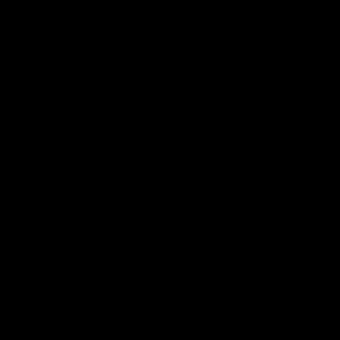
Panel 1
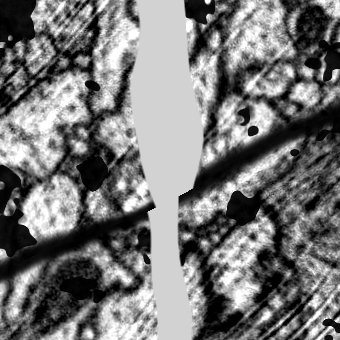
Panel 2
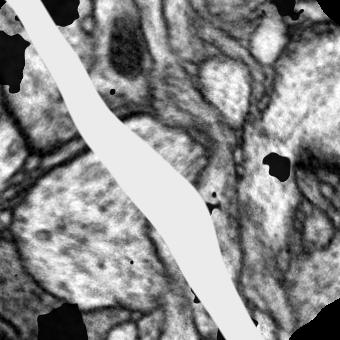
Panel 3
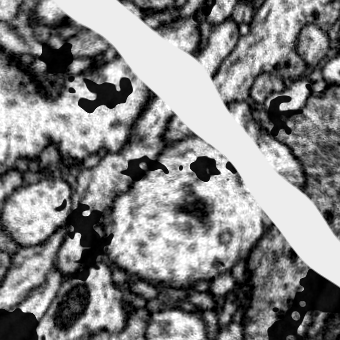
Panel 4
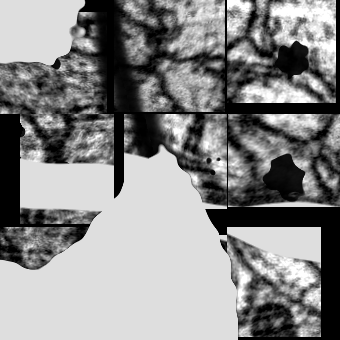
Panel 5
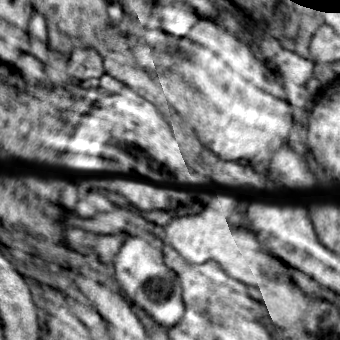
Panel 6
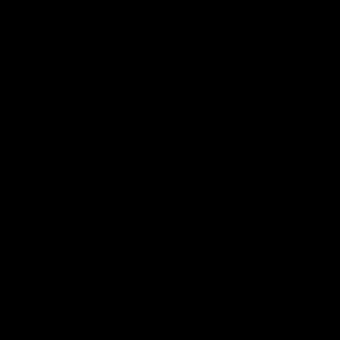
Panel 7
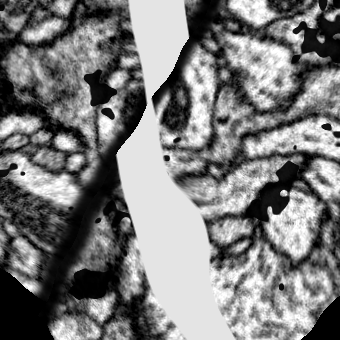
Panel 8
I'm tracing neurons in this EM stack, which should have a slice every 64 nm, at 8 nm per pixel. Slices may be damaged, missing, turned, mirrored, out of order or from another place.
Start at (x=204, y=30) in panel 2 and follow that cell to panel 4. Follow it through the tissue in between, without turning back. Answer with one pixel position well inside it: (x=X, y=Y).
(x=243, y=14)

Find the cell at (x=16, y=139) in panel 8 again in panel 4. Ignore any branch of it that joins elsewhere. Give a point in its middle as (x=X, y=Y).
(x=312, y=43)

